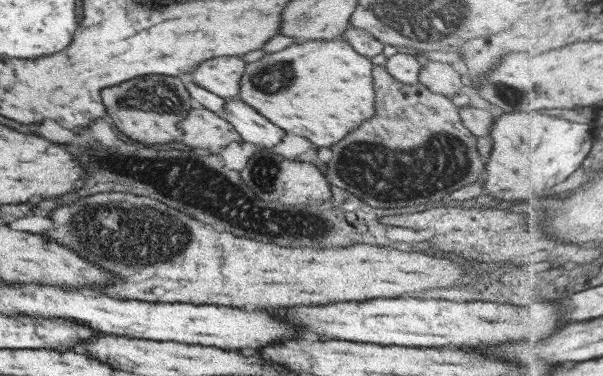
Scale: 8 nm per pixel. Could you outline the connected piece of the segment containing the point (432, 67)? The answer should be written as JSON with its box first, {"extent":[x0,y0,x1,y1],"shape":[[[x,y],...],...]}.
{"extent":[418,61,464,96],"shape":[[[431,61],[422,66],[418,82],[431,92],[446,96],[457,95],[464,86],[457,69],[452,64],[438,61]]]}

